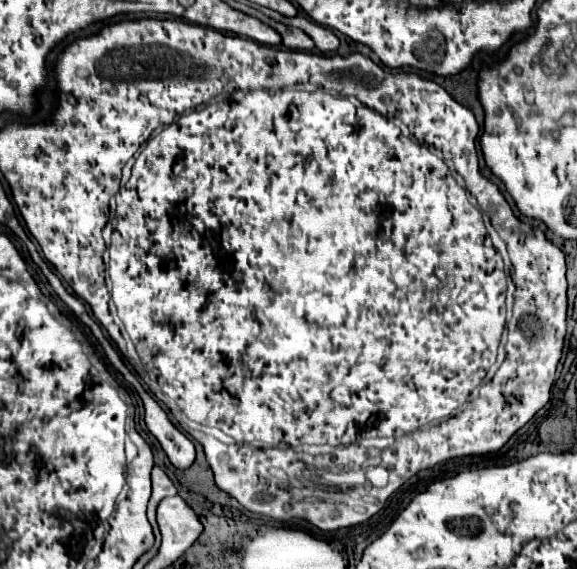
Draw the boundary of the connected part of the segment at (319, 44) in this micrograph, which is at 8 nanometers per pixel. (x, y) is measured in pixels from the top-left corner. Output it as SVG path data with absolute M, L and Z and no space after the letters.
M294 16L294 18L286 18L286 26L294 26L294 28L300 28L302 32L306 32L312 40L314 40L314 46L318 52L326 54L326 52L336 52L338 50L338 38L334 36L332 30L328 28L322 28L318 24L314 24L312 20L304 18L304 16Z

